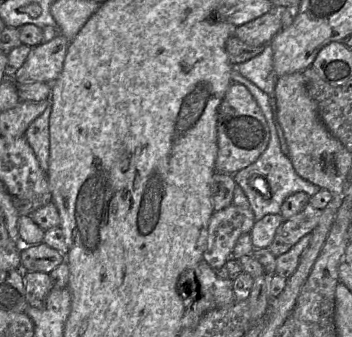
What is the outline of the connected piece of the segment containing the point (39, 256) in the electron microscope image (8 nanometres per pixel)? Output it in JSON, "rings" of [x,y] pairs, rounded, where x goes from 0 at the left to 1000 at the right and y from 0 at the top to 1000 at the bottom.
{"rings":[[[116,718],[94,730],[68,730],[57,745],[57,795],[68,807],[142,810],[176,777],[185,760],[153,736]]]}

